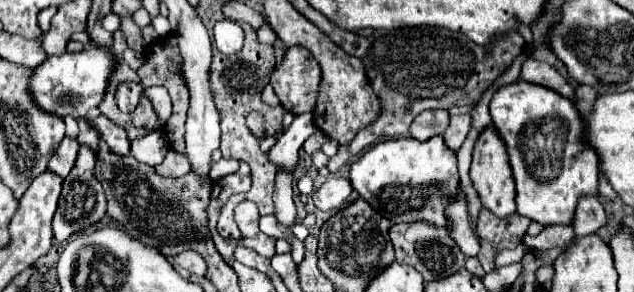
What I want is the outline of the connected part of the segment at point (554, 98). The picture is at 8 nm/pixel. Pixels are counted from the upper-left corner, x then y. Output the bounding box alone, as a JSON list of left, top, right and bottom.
[490,81,598,225]

